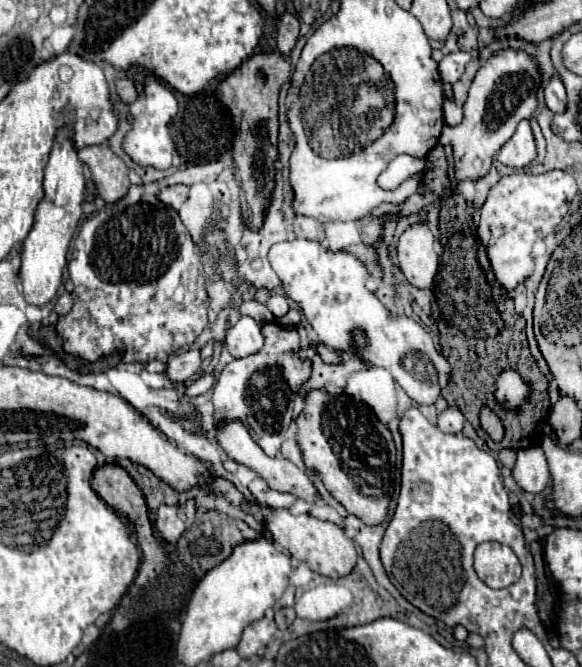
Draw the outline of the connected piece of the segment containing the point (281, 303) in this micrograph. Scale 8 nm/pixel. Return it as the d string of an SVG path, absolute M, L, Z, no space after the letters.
M273 294L273 296L269 298L269 302L267 302L267 308L273 312L275 318L281 318L281 316L285 316L285 314L289 312L287 298L281 296L281 294Z

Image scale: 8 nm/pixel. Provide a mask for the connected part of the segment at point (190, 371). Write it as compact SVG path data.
M187 350L179 356L171 356L165 368L165 376L173 382L187 382L193 374L199 372L201 356L199 350Z

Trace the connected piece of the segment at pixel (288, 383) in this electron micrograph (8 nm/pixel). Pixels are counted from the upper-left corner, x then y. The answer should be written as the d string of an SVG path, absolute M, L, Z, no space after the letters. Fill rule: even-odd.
M269 322L263 328L265 346L257 354L229 362L213 386L213 418L215 424L225 424L241 416L251 438L267 456L275 456L281 448L283 434L289 426L295 398L301 386L311 376L311 360L299 358L299 334L295 328L285 328L279 322Z

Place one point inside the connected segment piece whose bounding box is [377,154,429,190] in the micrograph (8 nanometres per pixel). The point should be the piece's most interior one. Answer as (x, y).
(404, 167)

